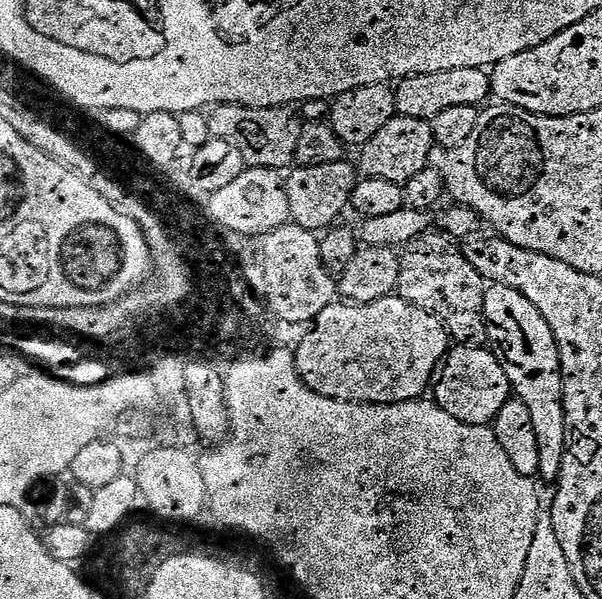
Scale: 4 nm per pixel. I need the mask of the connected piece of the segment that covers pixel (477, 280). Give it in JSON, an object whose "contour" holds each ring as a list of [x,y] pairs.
{"contour":[[[429,230],[403,245],[399,253],[400,269],[396,292],[406,302],[434,314],[444,324],[449,337],[465,348],[482,348],[488,344],[488,327],[484,321],[486,282],[466,262],[463,251],[447,235]]]}

